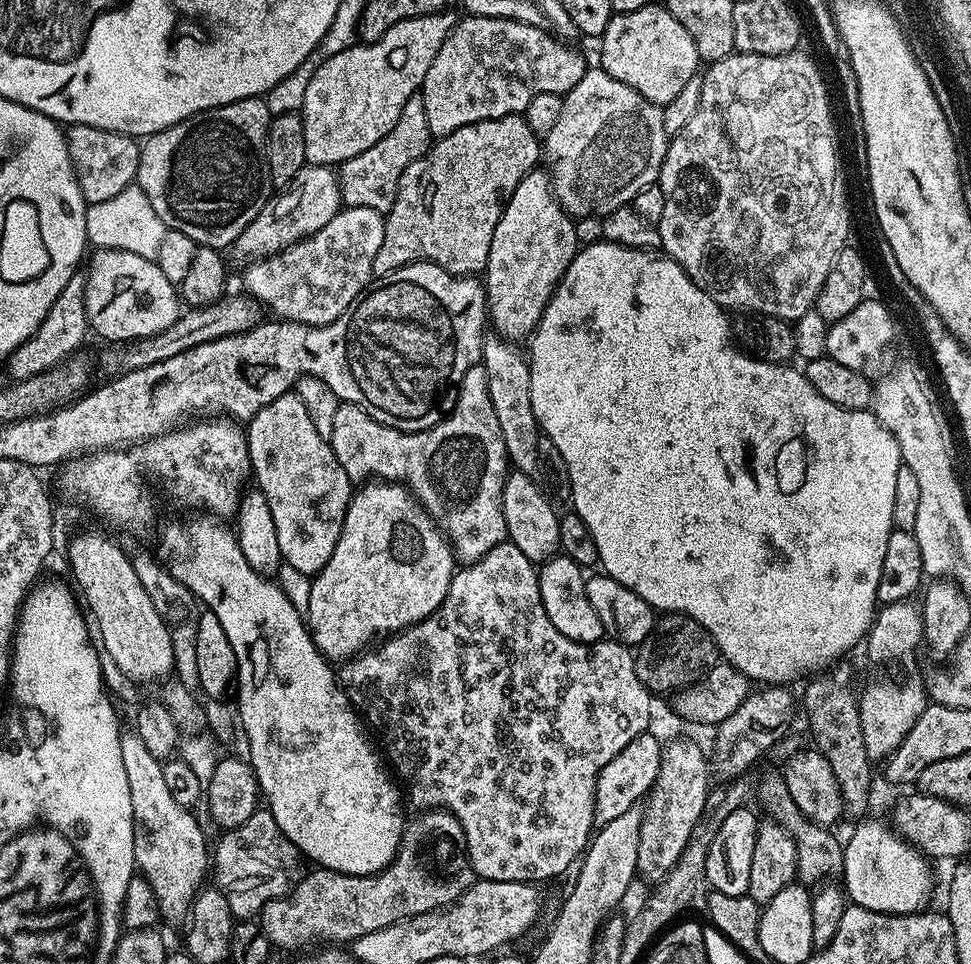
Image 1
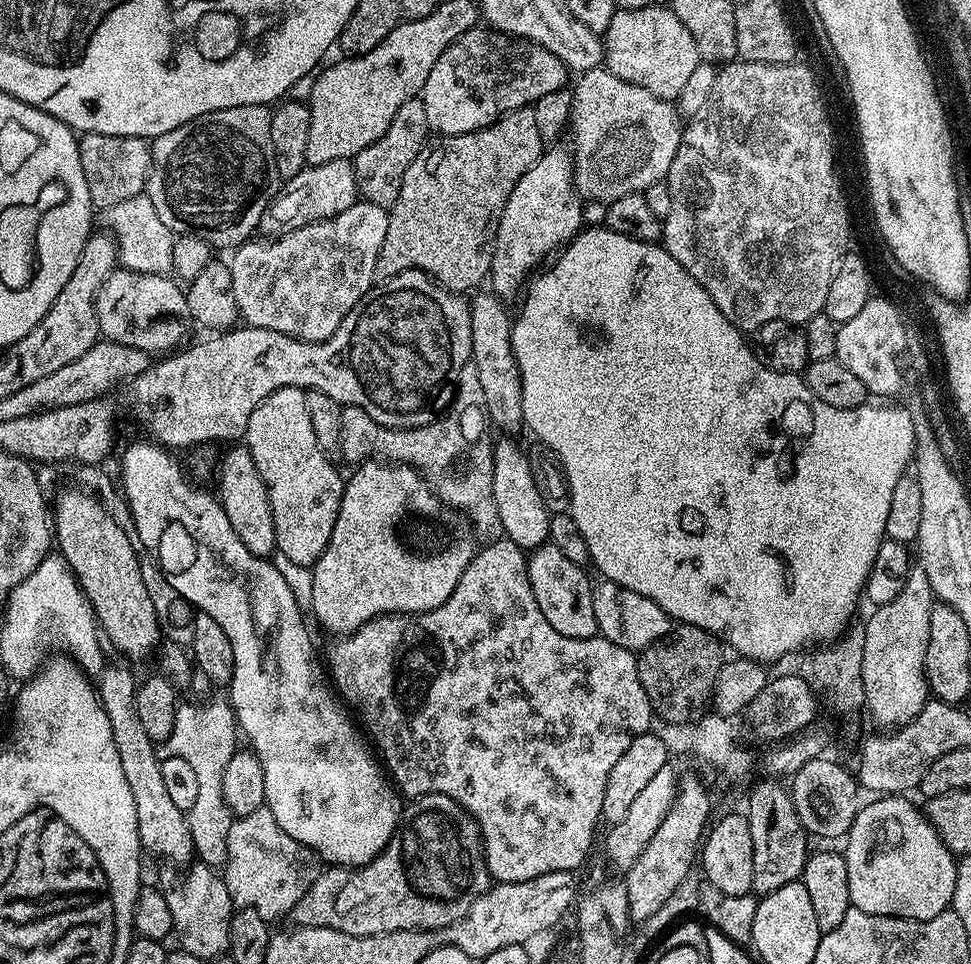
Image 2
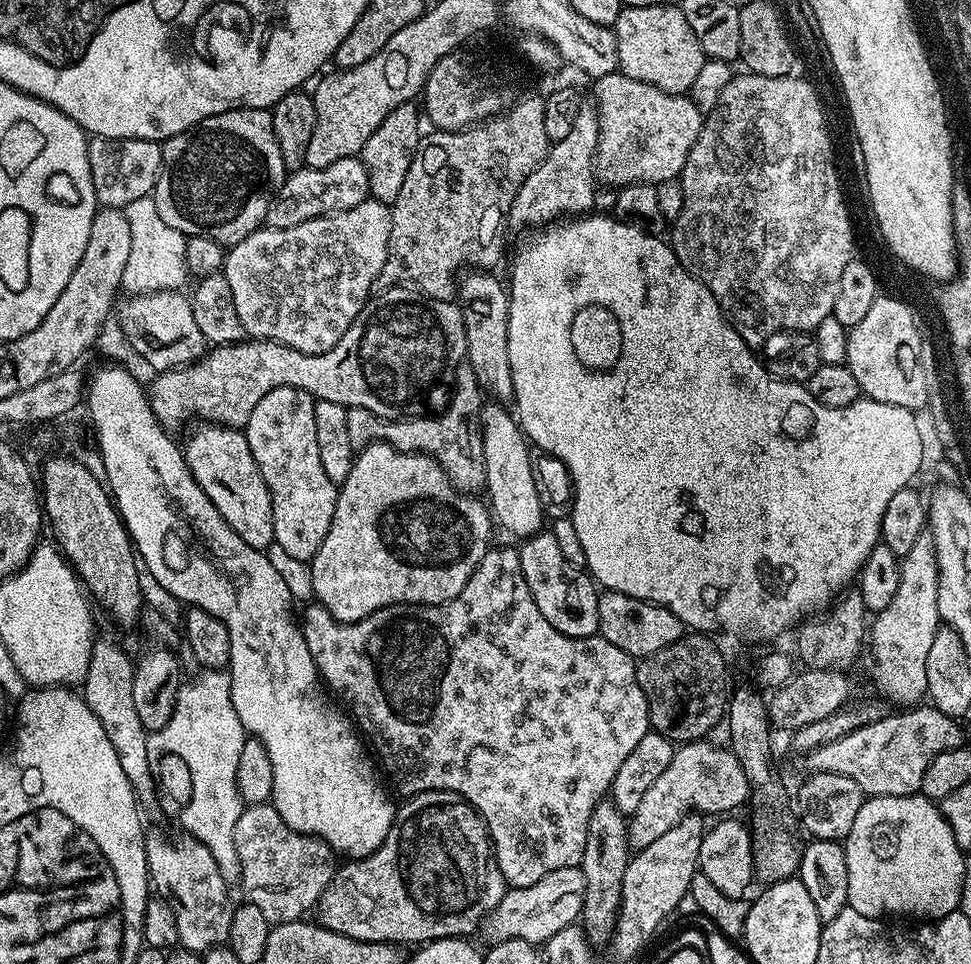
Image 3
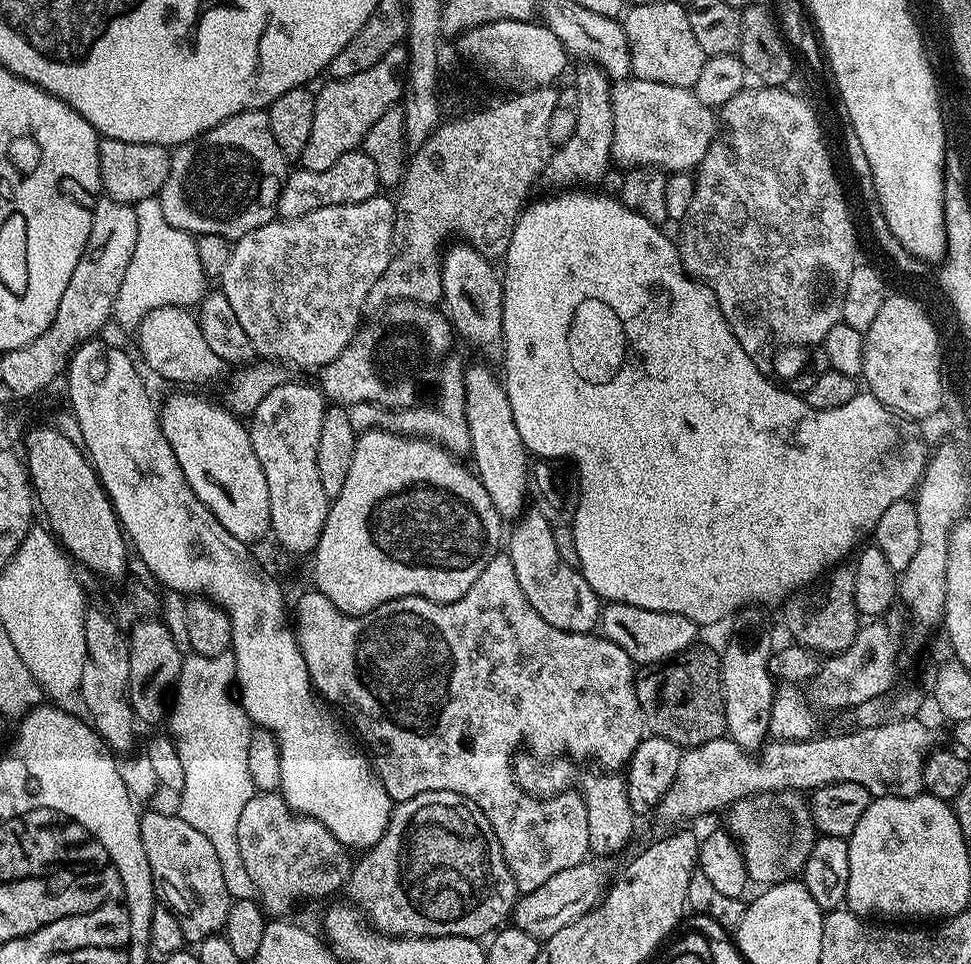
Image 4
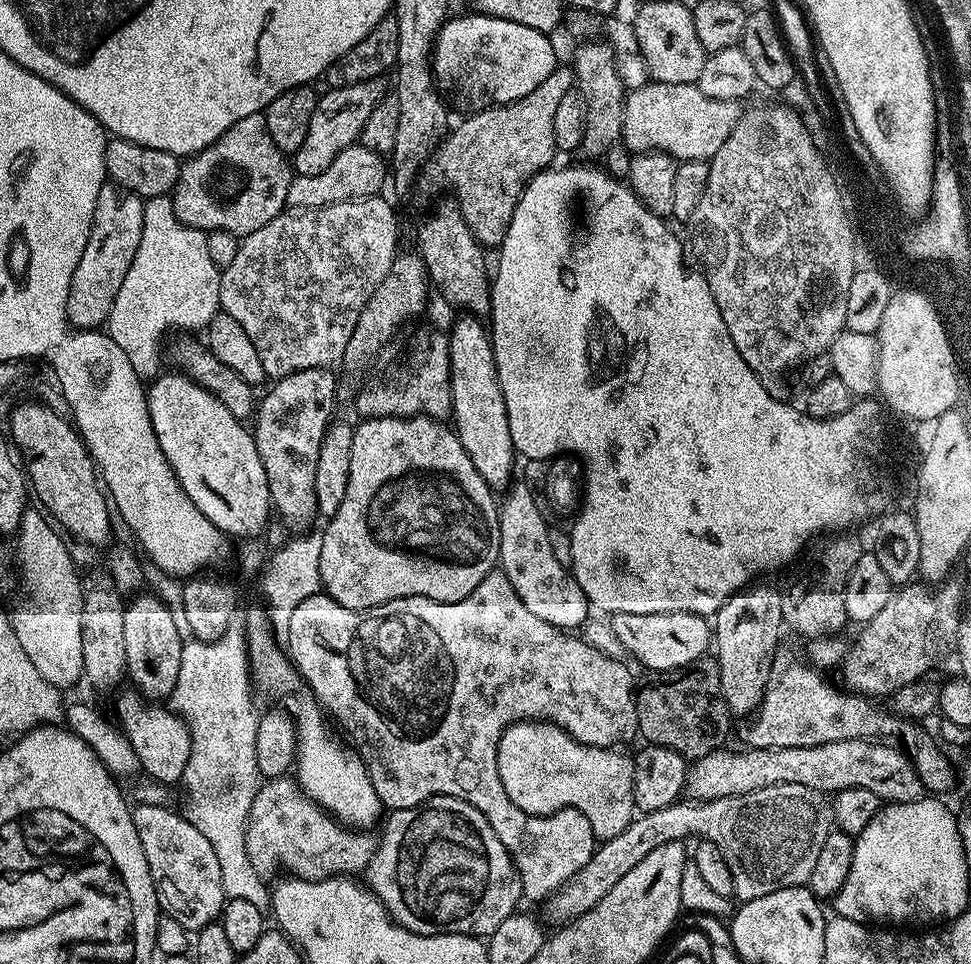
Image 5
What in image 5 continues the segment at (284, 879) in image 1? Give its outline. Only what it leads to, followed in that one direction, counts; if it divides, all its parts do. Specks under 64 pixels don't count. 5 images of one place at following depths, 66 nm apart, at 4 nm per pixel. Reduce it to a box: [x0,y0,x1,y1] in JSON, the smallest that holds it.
[246,775,378,880]

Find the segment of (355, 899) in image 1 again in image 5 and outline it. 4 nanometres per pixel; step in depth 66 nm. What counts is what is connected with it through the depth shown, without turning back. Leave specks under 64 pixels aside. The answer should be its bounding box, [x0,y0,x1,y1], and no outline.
[366,796,522,938]

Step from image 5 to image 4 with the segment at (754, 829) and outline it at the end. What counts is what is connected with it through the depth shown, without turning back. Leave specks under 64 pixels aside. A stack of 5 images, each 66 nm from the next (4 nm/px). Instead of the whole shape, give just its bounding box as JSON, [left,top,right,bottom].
[511,790,818,942]

